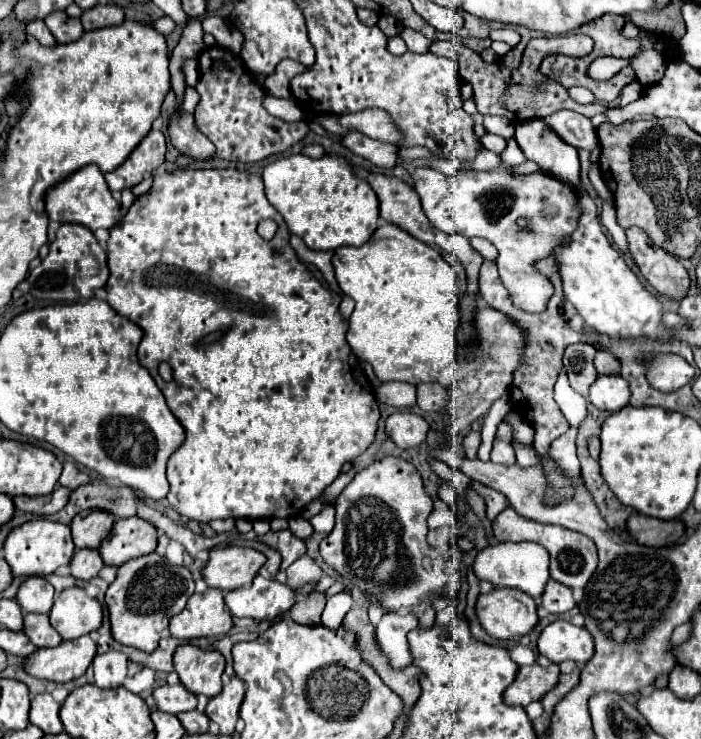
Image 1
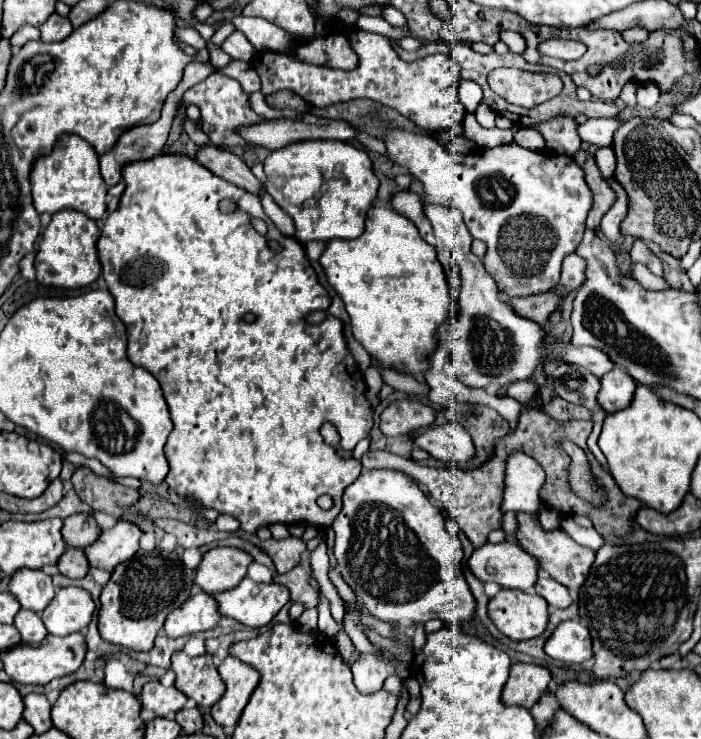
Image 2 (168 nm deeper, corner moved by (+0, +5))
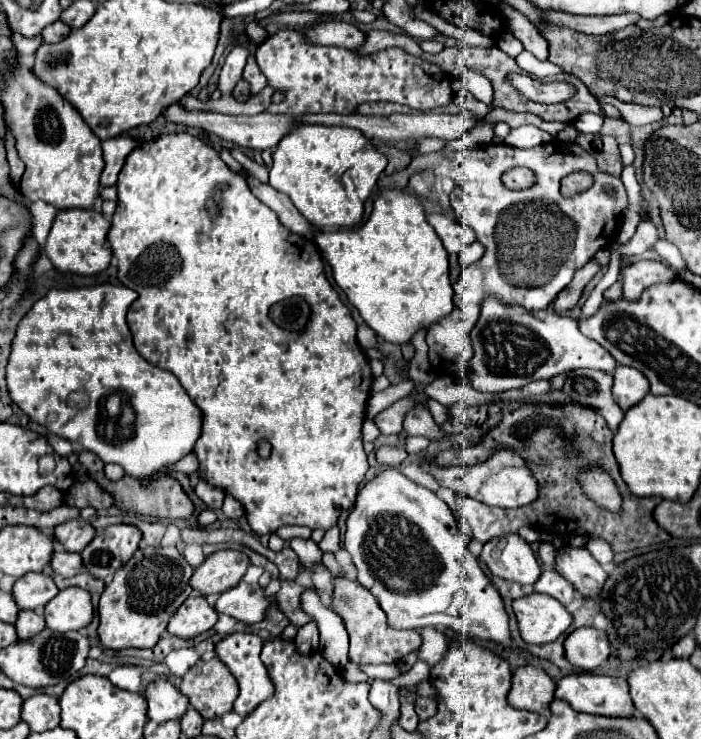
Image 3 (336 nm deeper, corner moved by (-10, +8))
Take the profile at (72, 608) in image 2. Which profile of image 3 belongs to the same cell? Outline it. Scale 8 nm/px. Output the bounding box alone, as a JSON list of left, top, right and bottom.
[44,587,94,633]

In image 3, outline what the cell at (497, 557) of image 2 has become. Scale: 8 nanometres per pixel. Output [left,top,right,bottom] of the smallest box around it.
[480,535,542,585]

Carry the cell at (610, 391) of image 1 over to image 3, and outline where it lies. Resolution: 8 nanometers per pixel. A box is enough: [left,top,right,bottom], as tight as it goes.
[612,367,650,411]

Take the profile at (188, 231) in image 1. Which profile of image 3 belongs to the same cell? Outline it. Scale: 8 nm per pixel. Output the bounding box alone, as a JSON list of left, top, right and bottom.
[108,133,374,535]

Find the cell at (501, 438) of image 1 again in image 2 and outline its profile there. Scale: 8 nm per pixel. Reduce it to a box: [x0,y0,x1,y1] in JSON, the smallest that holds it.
[502,452,544,514]

